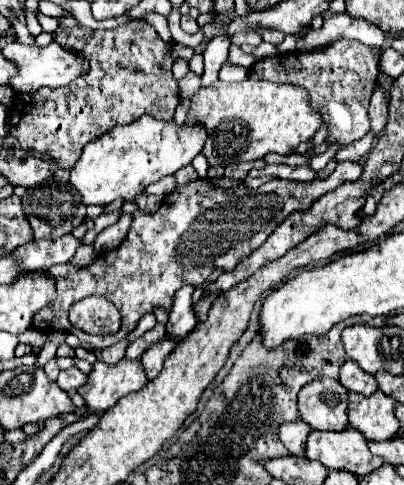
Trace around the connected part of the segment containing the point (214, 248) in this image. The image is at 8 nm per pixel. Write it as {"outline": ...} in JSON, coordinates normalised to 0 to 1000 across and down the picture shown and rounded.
{"outline":[[[851,332],[837,336],[829,355],[814,359],[809,367],[800,367],[800,371],[780,367],[770,375],[676,371],[676,375],[651,379],[636,392],[626,392],[626,388],[606,384],[601,375],[562,379],[562,388],[542,388],[537,371],[512,371],[512,367],[498,371],[493,367],[493,371],[478,371],[468,379],[438,384],[423,400],[408,404],[399,429],[384,441],[334,437],[329,441],[329,462],[324,462],[319,482],[304,495],[304,503],[290,515],[245,524],[235,544],[225,544],[225,553],[186,553],[181,544],[126,548],[116,561],[141,573],[141,614],[87,647],[82,672],[97,676],[97,680],[141,680],[141,676],[176,680],[176,685],[191,685],[200,705],[210,705],[215,697],[205,697],[205,685],[181,680],[181,672],[166,656],[171,631],[181,623],[210,614],[210,610],[225,610],[225,606],[260,610],[265,619],[275,619],[295,635],[300,676],[285,689],[265,689],[265,697],[245,697],[250,701],[250,722],[255,722],[255,718],[295,705],[300,697],[309,697],[324,680],[334,680],[344,656],[359,643],[374,643],[384,631],[403,631],[413,639],[423,631],[423,610],[438,602],[438,594],[448,594],[458,586],[478,586],[478,590],[502,586],[532,553],[552,553],[552,557],[582,553],[582,544],[592,536],[611,532],[631,511],[641,511],[661,495],[661,487],[681,474],[681,466],[700,449],[710,449],[720,437],[760,433],[775,421],[775,412],[785,412],[790,404],[829,392],[854,371],[884,371],[889,363],[894,363],[894,338]]]}

